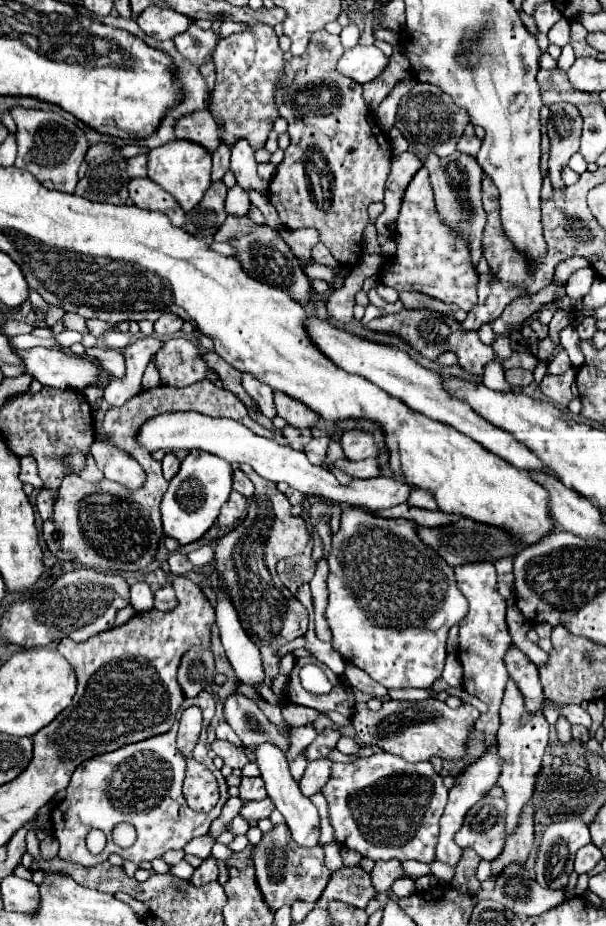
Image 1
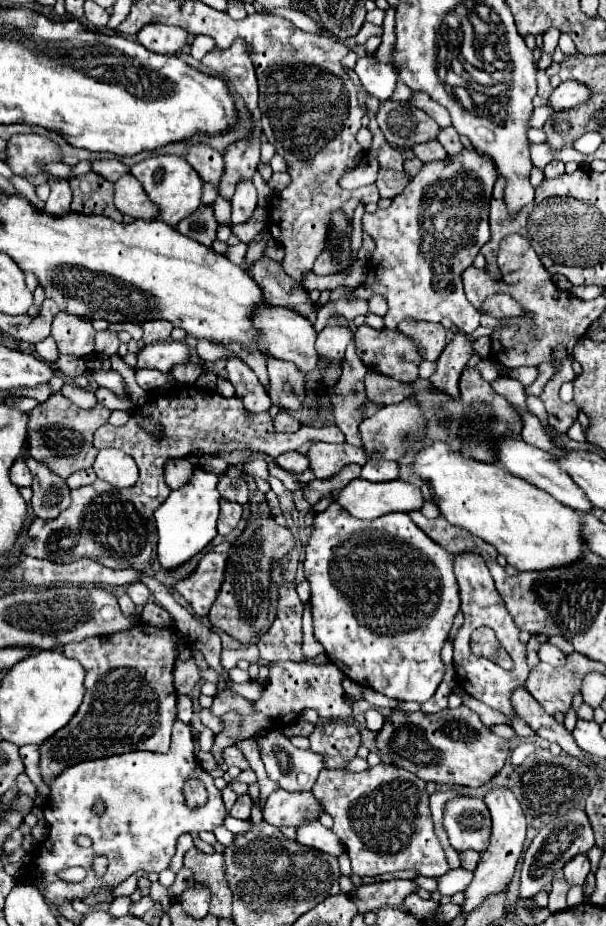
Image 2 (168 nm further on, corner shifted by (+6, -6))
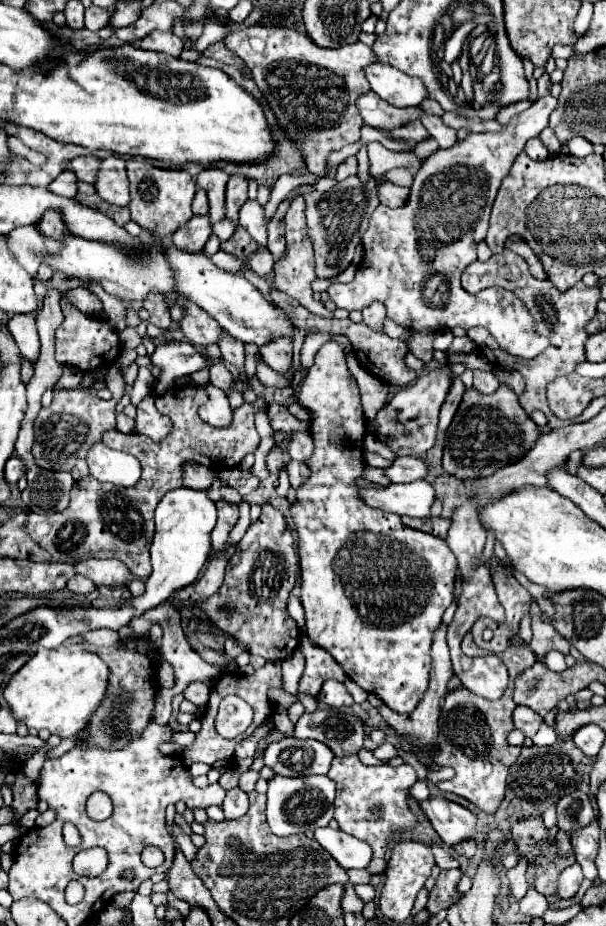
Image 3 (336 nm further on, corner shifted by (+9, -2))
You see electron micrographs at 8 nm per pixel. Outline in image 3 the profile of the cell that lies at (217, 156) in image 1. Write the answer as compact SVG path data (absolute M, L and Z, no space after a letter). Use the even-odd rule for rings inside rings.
M199 189L197 195L195 195L195 199L193 199L193 213L197 213L197 215L205 215L207 209L209 209L207 193L205 193L205 189Z

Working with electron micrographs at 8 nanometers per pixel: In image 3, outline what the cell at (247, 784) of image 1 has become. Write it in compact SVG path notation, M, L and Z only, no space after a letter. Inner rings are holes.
M239 787L227 791L227 797L223 801L223 811L227 819L239 819L247 813L247 809L249 809L249 799L245 791L241 791Z

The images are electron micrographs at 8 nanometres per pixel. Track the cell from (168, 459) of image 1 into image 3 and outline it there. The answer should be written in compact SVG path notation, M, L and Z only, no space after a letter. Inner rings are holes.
M187 463L183 469L183 485L189 489L209 489L213 479L215 479L215 475L211 473L209 467L203 467L197 463Z

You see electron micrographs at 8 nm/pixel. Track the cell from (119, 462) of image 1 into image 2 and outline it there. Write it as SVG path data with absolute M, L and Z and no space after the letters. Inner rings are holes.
M100 449L94 461L94 471L98 479L118 489L132 487L138 481L138 467L134 459L120 449Z

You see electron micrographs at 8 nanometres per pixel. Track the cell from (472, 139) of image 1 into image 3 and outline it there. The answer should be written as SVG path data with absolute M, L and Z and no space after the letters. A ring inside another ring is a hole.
M423 113L423 115L421 115L421 123L423 123L423 125L425 125L425 129L429 131L429 135L439 143L439 147L441 147L441 149L451 147L451 145L457 141L455 129L451 129L451 127L447 127L447 125L443 125L443 121L441 121L439 117Z

